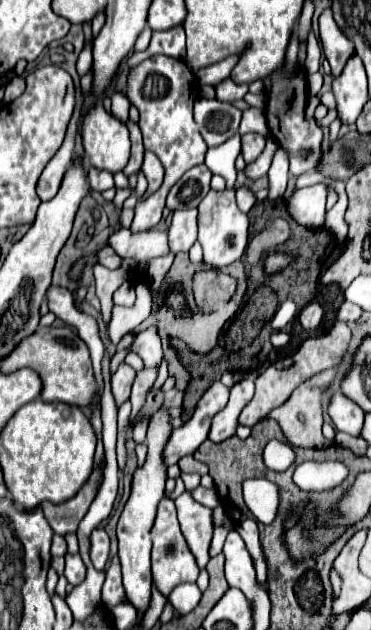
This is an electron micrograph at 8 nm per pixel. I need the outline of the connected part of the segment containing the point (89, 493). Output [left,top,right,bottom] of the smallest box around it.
[39,461,105,535]

